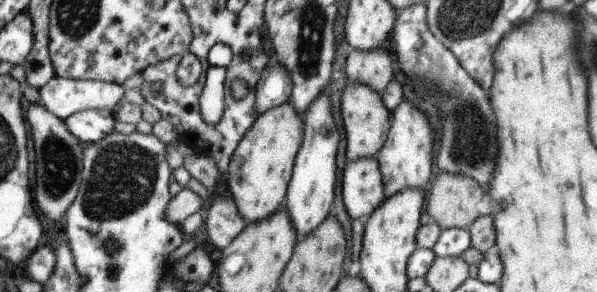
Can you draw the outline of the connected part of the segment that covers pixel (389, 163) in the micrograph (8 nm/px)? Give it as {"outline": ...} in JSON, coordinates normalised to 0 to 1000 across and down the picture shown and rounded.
{"outline":[[[672,346],[652,408],[655,435],[648,455],[648,483],[642,490],[638,517],[628,531],[635,558],[642,668],[645,682],[665,668],[675,647],[702,647],[709,654],[712,627],[719,627],[722,599],[722,442],[709,401],[688,353]]]}

